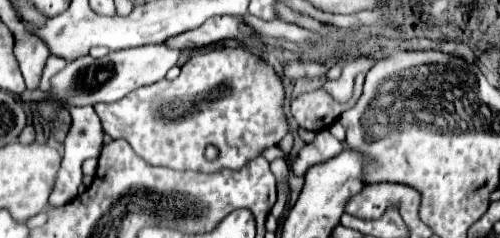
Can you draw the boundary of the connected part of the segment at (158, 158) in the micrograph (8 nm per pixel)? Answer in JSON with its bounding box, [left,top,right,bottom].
[95,47,287,171]

